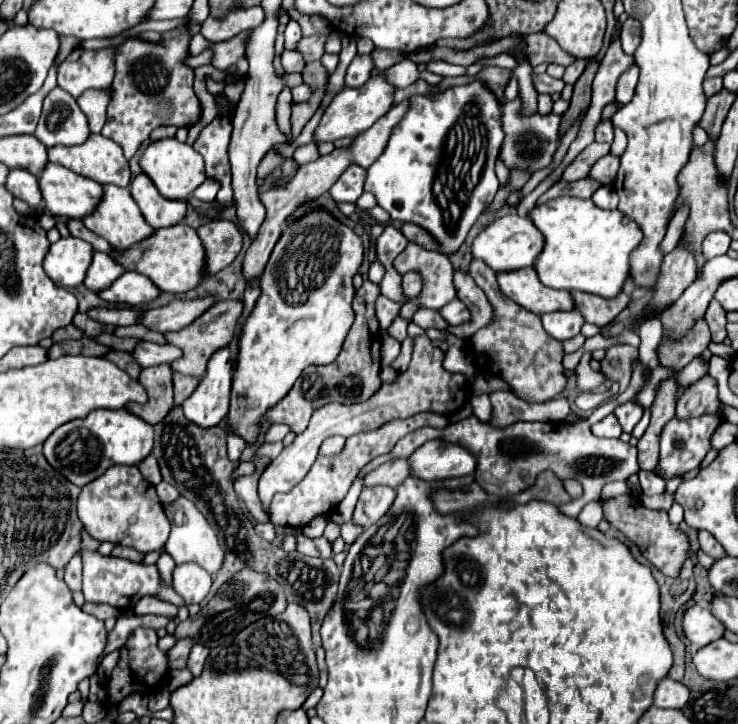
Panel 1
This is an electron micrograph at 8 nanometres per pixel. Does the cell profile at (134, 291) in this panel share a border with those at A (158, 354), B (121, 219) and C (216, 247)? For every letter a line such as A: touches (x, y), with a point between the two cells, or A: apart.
A: apart
B: apart
C: apart

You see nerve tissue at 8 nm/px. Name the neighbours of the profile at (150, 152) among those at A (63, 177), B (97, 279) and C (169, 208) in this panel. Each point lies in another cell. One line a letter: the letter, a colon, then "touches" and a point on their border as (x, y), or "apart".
A: apart
B: apart
C: touches (157, 189)

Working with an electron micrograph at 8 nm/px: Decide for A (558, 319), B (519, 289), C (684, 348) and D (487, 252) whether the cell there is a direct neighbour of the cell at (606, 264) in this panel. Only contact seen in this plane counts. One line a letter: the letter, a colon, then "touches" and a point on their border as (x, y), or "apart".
A: apart
B: touches (548, 285)
C: apart
D: touches (543, 237)

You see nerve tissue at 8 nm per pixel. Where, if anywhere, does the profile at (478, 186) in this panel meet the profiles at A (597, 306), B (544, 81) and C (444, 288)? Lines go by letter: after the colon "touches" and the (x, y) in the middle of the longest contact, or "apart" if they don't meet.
A: apart
B: apart
C: touches (442, 253)

